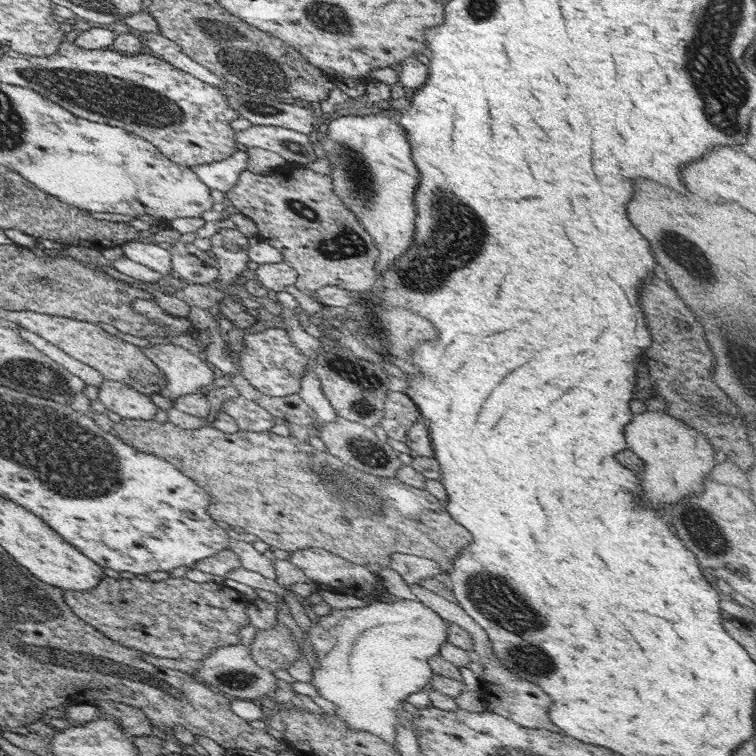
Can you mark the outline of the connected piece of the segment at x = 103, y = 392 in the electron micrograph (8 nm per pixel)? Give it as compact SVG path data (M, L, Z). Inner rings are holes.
M105 380L98 386L98 398L105 408L122 419L152 420L158 412L150 395L142 394L128 384Z

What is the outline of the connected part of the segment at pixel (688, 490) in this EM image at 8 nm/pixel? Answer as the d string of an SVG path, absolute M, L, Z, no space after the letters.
M649 410L632 416L632 422L626 426L628 448L646 462L646 472L640 474L640 492L642 498L648 498L644 504L652 510L674 506L688 496L704 492L702 480L714 468L715 450L693 427L672 418L667 411Z

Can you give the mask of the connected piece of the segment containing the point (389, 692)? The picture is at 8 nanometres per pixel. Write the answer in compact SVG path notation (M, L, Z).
M400 599L392 603L369 602L364 608L332 610L326 616L319 616L308 633L308 642L316 658L312 679L308 684L314 686L318 694L336 704L336 714L348 728L370 732L398 750L396 728L402 725L400 712L410 694L416 694L431 682L434 672L428 658L440 654L440 646L447 642L447 620L429 609L421 602Z

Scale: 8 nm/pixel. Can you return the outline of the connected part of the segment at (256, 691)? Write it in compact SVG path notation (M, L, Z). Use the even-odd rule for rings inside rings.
M238 644L218 647L216 650L213 650L207 657L202 660L202 668L197 670L192 674L196 682L208 686L210 689L216 690L219 694L224 694L229 696L231 699L232 696L229 694L238 694L238 690L234 690L234 686L244 687L248 686L252 692L252 696L270 696L276 693L276 688L278 688L278 678L274 676L274 673L262 666L258 666L258 663L252 658L250 654L250 647L242 644ZM224 692L228 692L225 694Z

